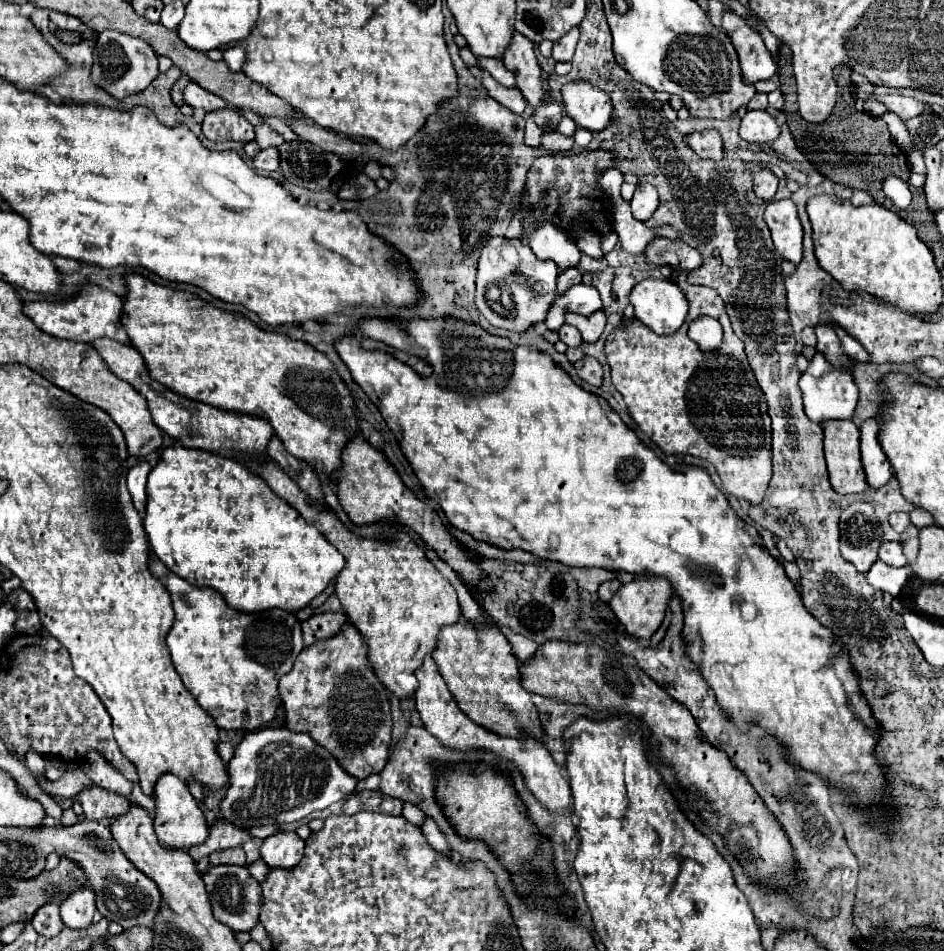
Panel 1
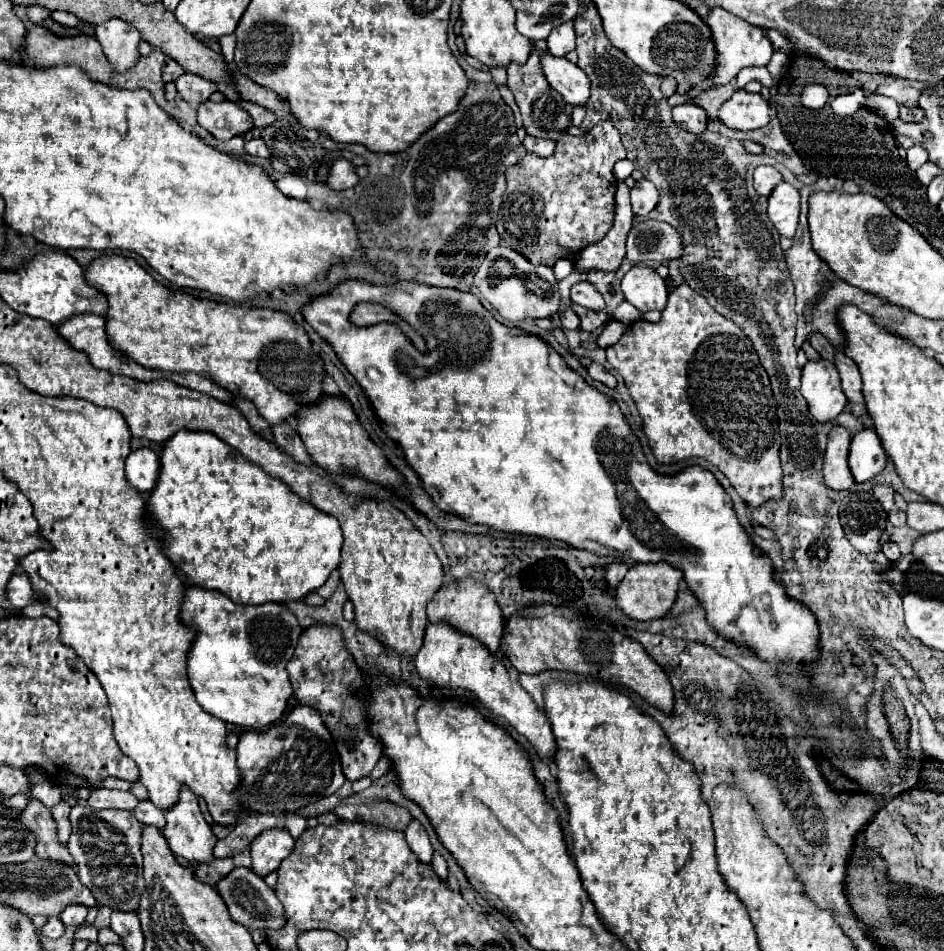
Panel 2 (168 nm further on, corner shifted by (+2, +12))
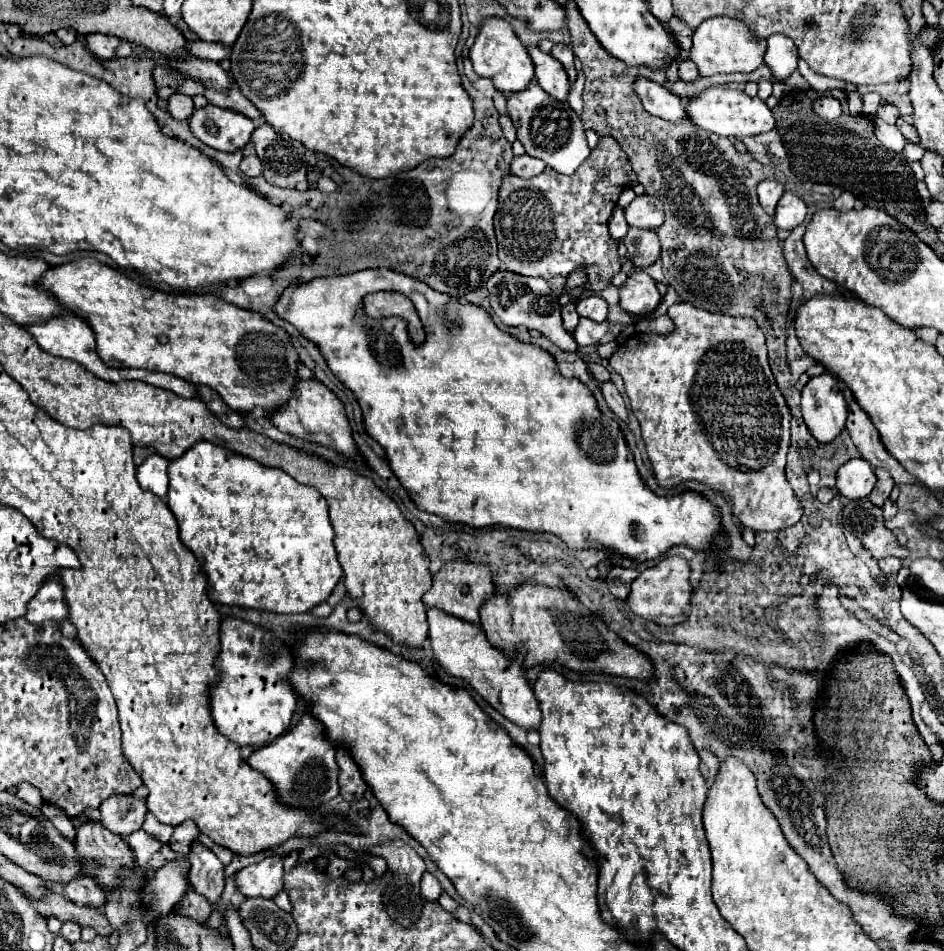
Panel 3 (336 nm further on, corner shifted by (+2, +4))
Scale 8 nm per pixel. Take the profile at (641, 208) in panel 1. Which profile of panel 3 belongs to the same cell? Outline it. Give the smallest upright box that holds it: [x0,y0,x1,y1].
[624,195,664,231]

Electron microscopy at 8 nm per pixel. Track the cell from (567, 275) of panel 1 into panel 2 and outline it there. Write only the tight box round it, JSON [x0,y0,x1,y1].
[570,303,608,331]

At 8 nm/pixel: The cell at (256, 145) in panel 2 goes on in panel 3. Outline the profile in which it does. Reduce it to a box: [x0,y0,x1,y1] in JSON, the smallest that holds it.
[238,155,262,177]

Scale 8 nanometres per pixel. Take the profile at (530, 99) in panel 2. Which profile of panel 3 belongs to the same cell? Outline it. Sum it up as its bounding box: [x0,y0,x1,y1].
[508,81,590,175]

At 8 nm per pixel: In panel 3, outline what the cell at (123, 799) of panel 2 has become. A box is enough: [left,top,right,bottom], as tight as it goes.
[100,795,148,837]

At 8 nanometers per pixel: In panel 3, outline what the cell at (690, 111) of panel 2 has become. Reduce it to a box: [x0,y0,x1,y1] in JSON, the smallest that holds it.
[634,77,688,123]

